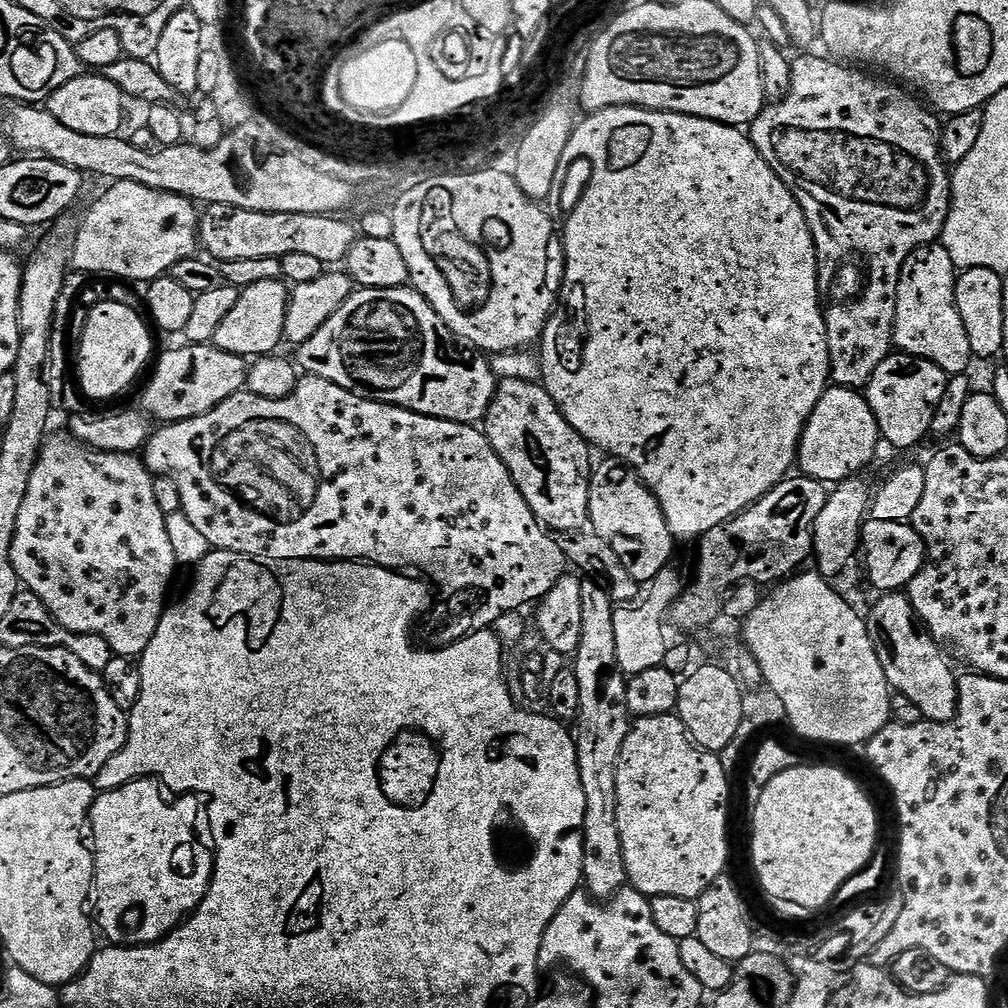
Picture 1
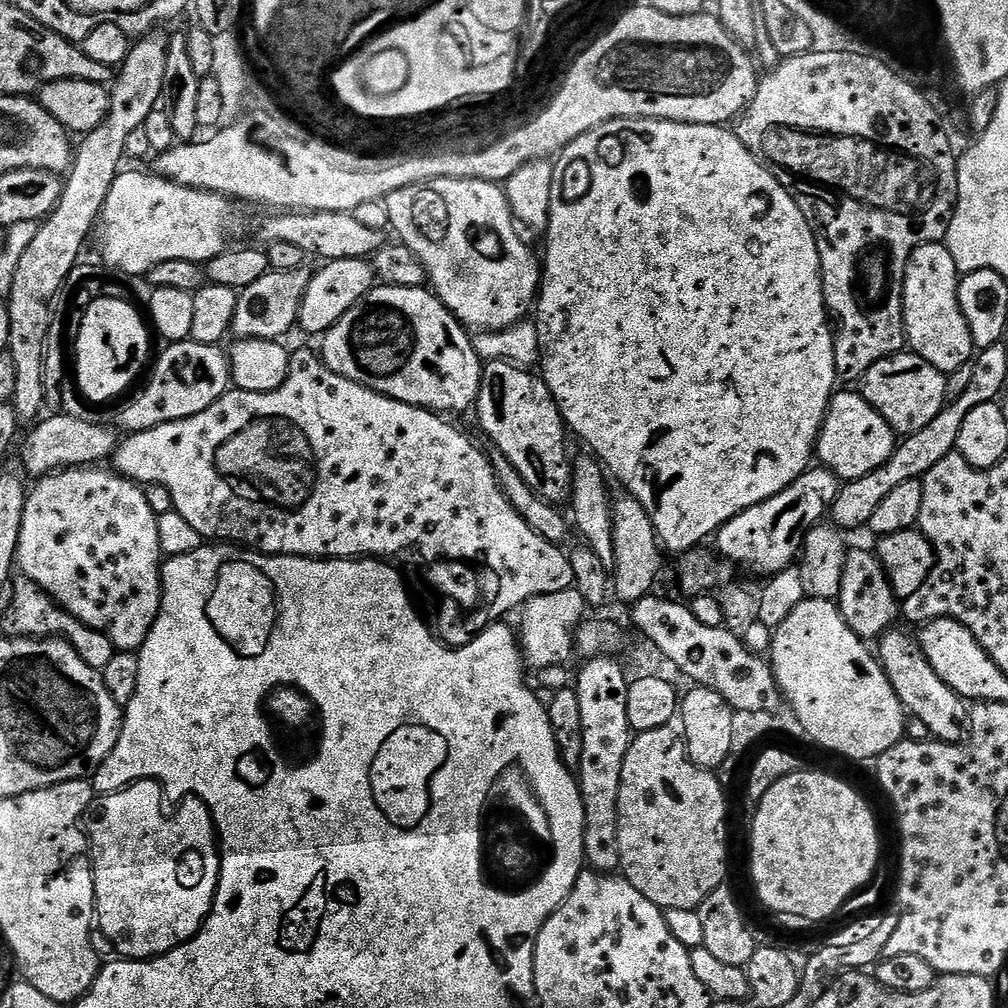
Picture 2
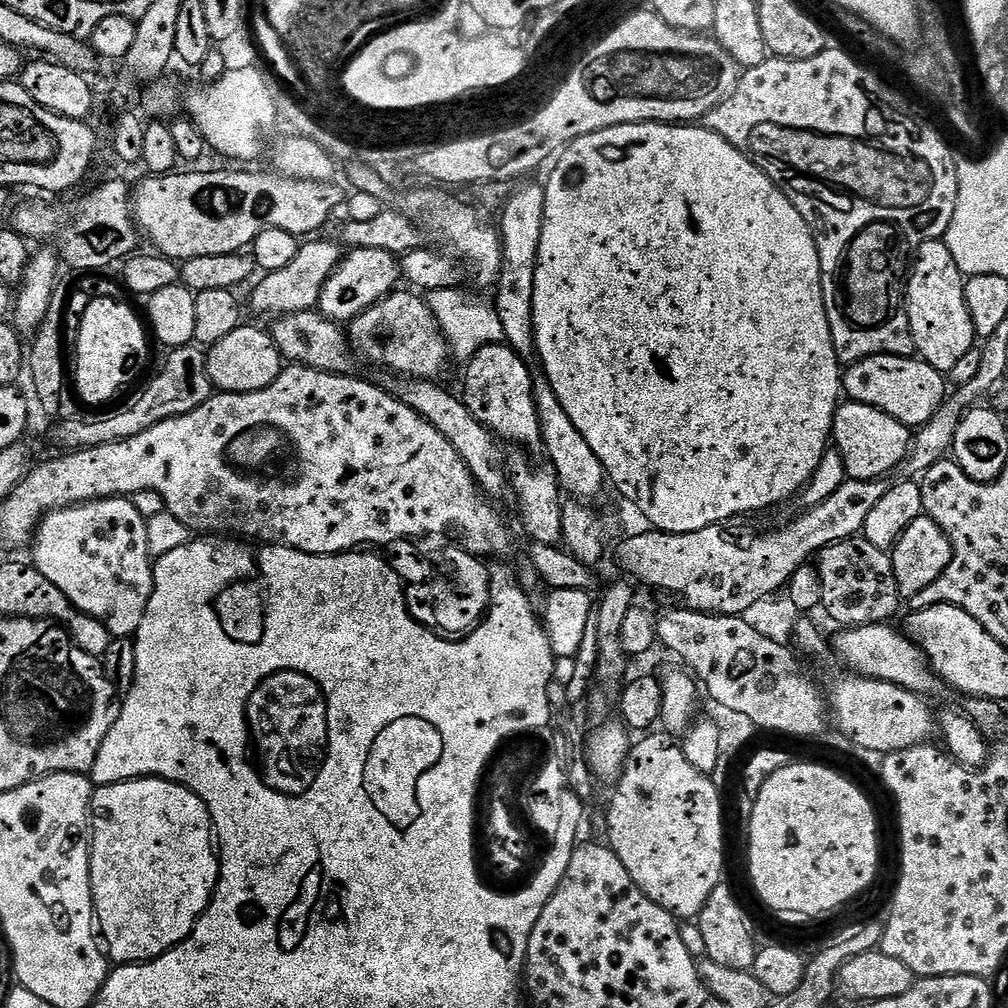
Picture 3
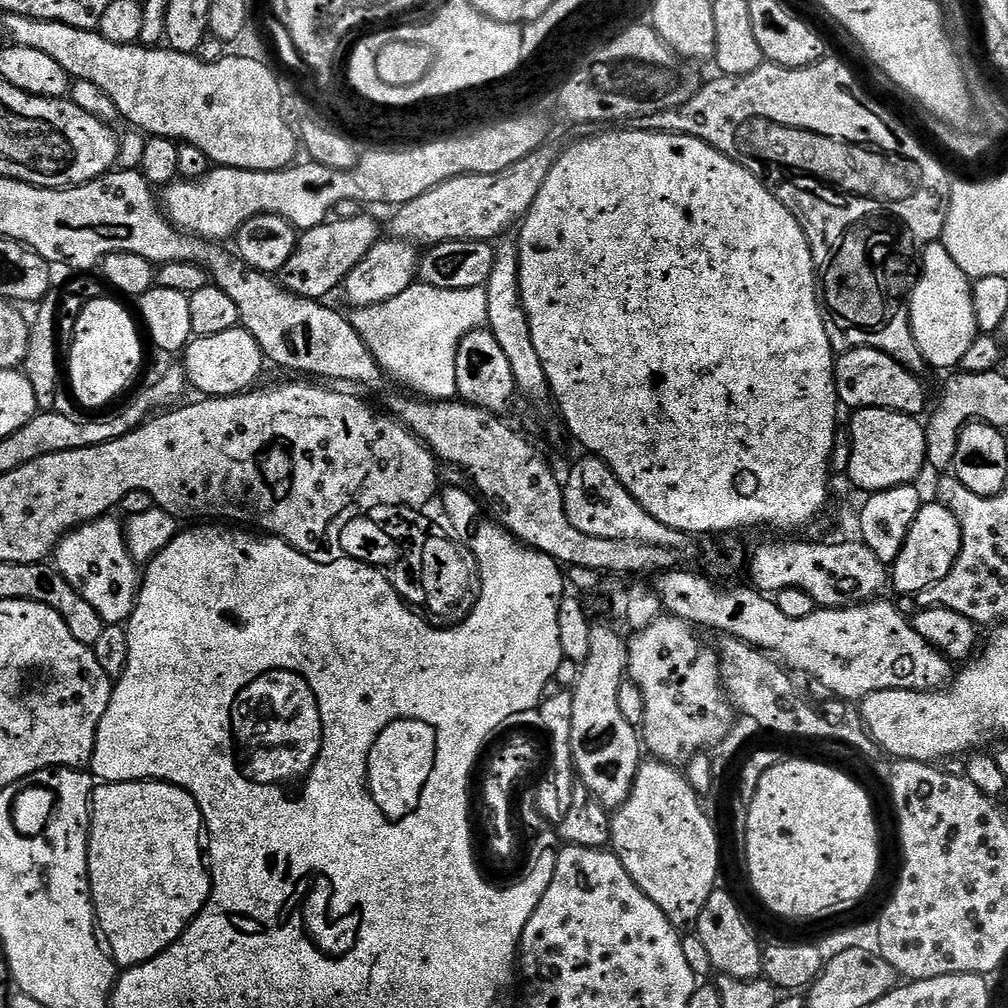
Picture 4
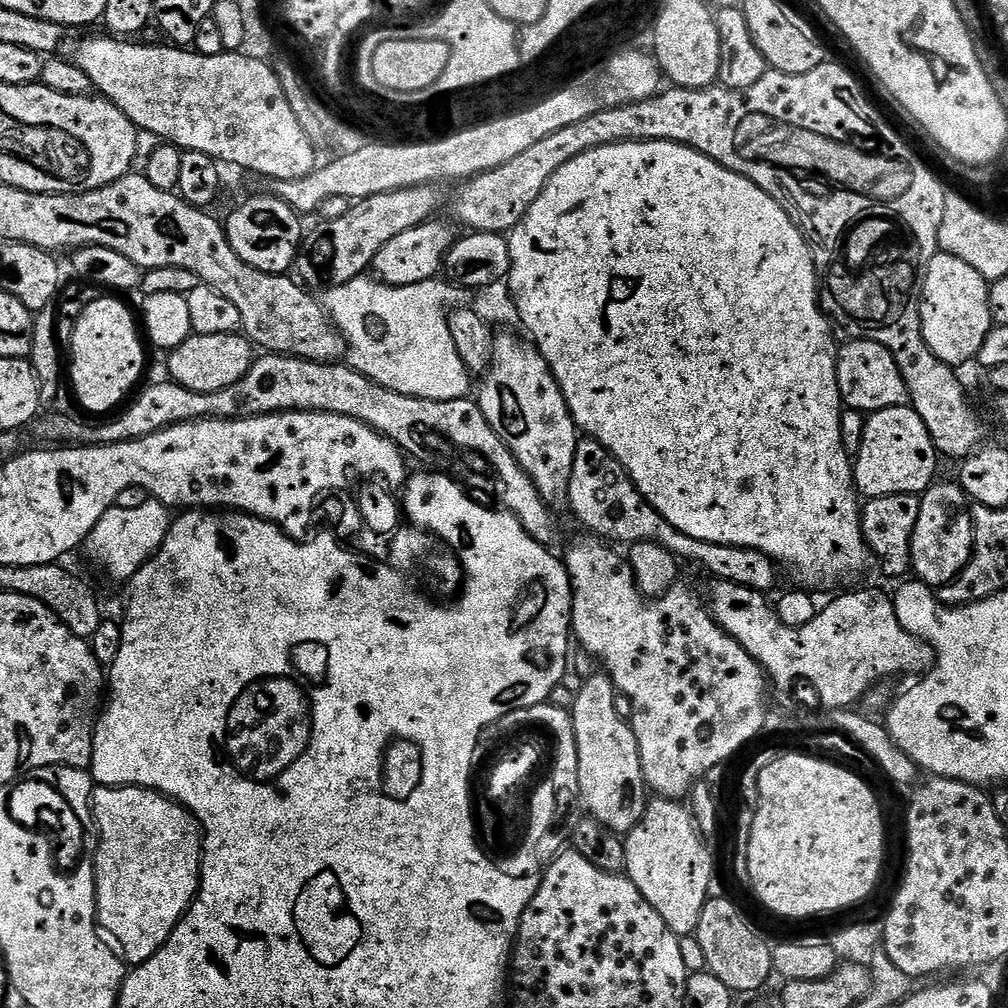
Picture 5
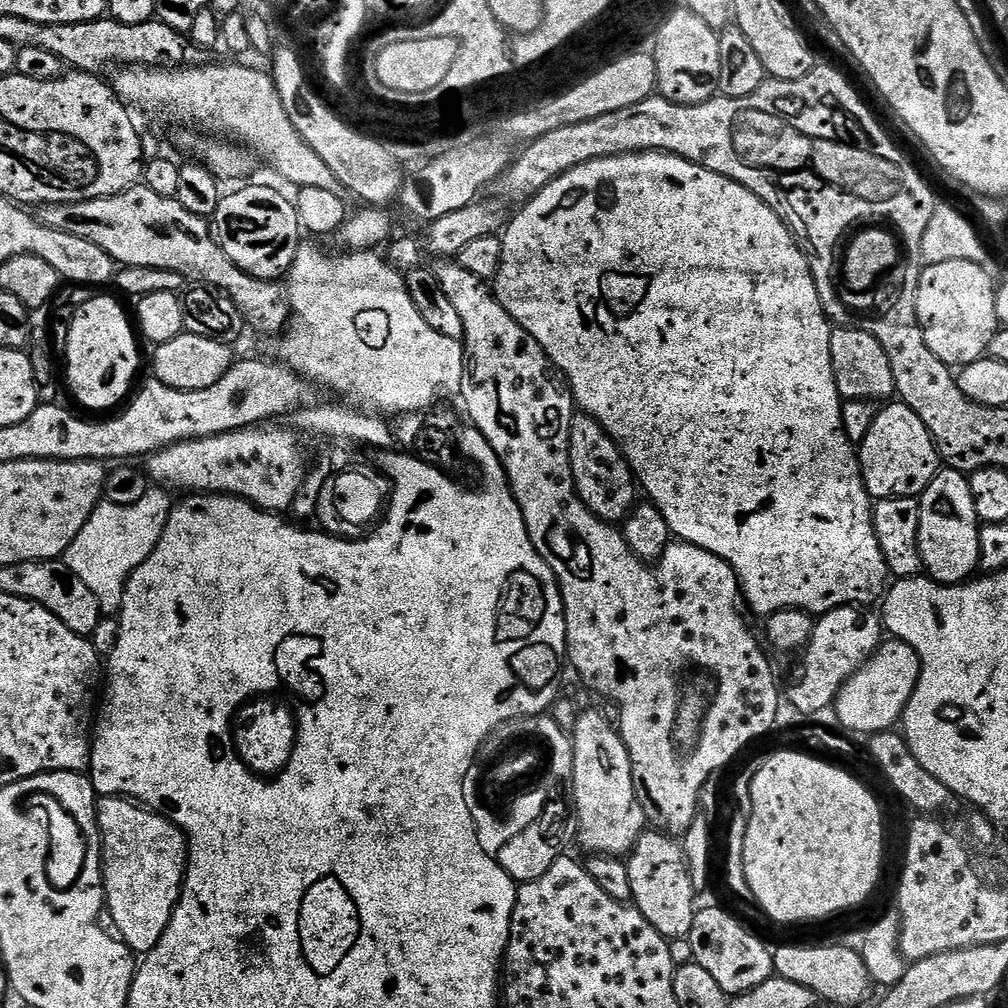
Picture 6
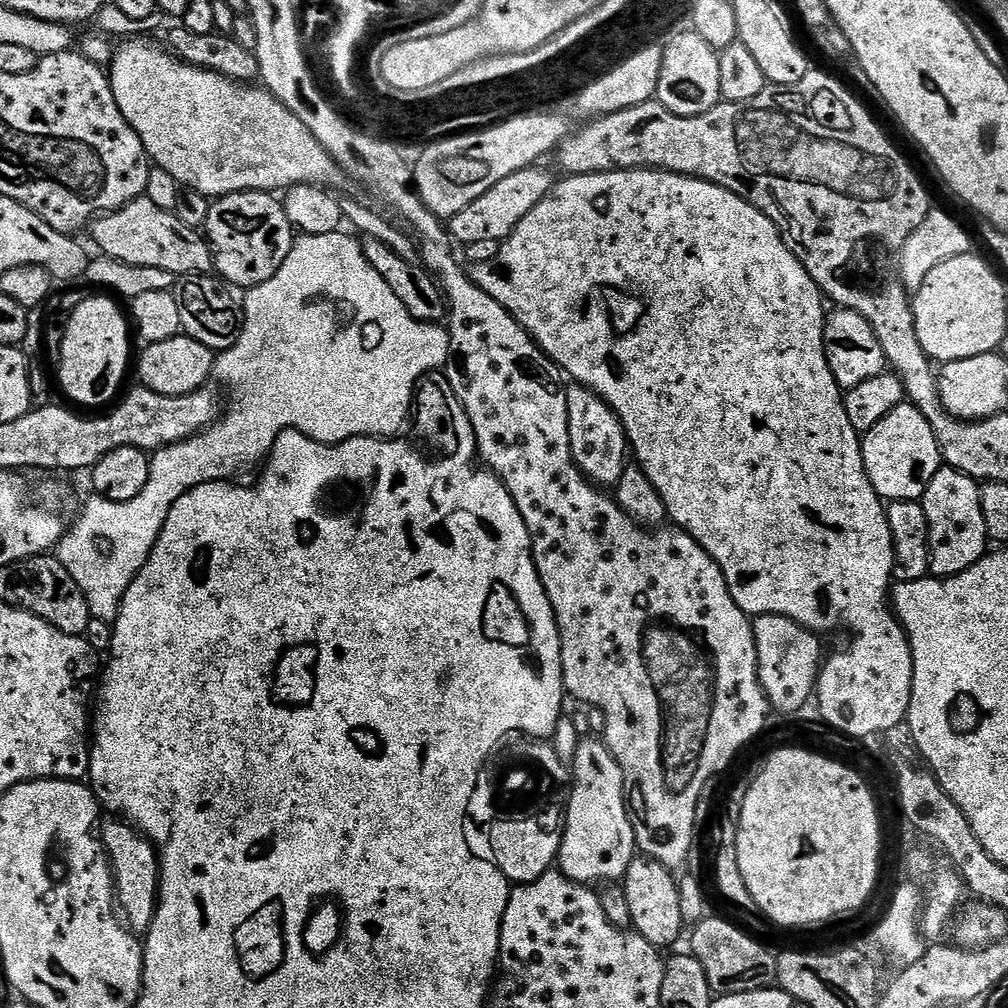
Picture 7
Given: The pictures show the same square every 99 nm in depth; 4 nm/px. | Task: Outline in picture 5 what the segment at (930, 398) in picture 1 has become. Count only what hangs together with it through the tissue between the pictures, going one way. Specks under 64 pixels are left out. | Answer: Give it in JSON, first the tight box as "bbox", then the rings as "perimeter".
{"bbox":[836,338,909,414],"perimeter":[[[852,338],[848,345],[841,347],[836,354],[838,390],[845,409],[861,414],[881,412],[887,408],[902,408],[909,403],[906,382],[898,370],[898,362],[882,346],[873,340]]]}

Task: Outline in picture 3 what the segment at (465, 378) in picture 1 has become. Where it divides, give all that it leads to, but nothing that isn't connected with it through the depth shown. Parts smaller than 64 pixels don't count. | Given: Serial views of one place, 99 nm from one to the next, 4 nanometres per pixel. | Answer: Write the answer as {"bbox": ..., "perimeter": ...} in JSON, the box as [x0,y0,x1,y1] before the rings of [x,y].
{"bbox":[346,290,450,378],"perimeter":[[[397,290],[358,314],[346,328],[349,345],[359,359],[361,356],[369,360],[376,368],[389,368],[389,373],[417,378],[439,377],[439,372],[450,361],[448,342],[440,331],[436,315],[428,309],[427,299],[408,292]]]}

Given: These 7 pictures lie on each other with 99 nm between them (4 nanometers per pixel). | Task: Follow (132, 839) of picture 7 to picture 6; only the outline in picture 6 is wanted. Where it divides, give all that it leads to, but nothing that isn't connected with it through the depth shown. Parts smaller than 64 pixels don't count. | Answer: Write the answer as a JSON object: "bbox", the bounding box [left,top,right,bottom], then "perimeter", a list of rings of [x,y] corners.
{"bbox":[96,796,188,954],"perimeter":[[[106,796],[99,801],[96,814],[96,823],[100,826],[100,839],[102,841],[102,867],[104,869],[104,898],[106,901],[107,915],[112,915],[112,920],[116,923],[115,931],[119,939],[123,940],[133,953],[146,954],[166,934],[166,926],[170,926],[170,918],[176,909],[176,903],[180,900],[180,891],[184,885],[184,875],[188,872],[188,837],[184,835],[181,828],[166,816],[161,816],[159,812],[135,801],[122,796]]]}

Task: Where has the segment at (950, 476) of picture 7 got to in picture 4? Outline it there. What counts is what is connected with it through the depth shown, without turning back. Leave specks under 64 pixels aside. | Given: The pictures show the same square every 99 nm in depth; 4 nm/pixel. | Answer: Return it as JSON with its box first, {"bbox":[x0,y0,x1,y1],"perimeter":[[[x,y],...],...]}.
{"bbox":[890,502,962,597],"perimeter":[[[939,502],[921,503],[918,518],[914,518],[914,526],[910,526],[910,534],[902,546],[902,554],[890,565],[890,584],[904,596],[915,597],[927,592],[954,566],[958,554],[962,550],[962,530],[958,518],[945,504]]]}

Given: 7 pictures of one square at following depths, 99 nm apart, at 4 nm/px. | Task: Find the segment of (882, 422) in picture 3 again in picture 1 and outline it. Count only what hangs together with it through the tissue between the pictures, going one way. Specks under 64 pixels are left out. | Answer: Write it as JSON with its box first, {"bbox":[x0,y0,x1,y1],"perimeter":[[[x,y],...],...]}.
{"bbox":[798,386,882,486],"perimeter":[[[829,386],[822,394],[814,414],[804,427],[800,439],[798,468],[803,475],[823,480],[835,486],[841,480],[853,479],[876,456],[876,447],[882,444],[880,427],[870,410],[867,399],[857,389]]]}

